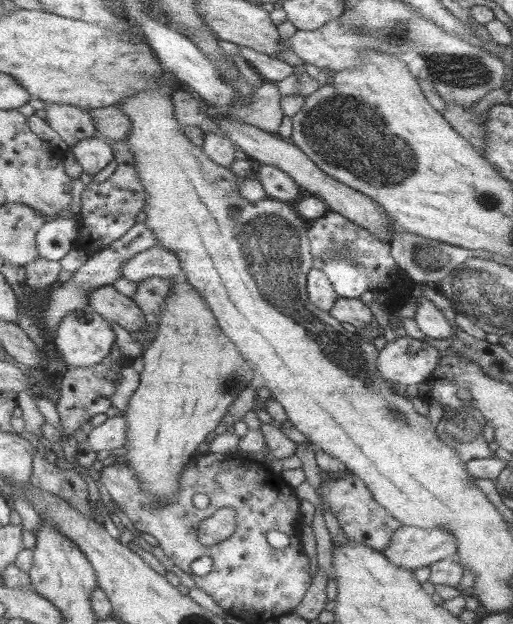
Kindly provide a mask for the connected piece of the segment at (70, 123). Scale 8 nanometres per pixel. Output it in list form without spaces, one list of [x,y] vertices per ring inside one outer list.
[[[46,103],[44,108],[46,120],[50,127],[59,133],[62,138],[63,148],[72,149],[76,142],[83,138],[98,137],[94,120],[89,111],[71,105]]]

